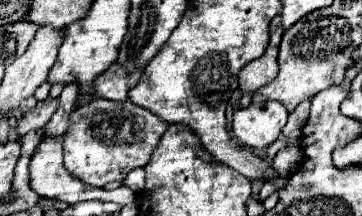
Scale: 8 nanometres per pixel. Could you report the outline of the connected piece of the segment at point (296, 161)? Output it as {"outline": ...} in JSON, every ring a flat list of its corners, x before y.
{"outline":[[289,144,289,146,285,146,283,150,277,152,277,156,275,156,275,160,273,160,273,168,275,168,283,178,287,178,289,174,293,174,293,172,297,170,297,166,301,164,301,160,303,160,301,148,295,146,295,144]]}

